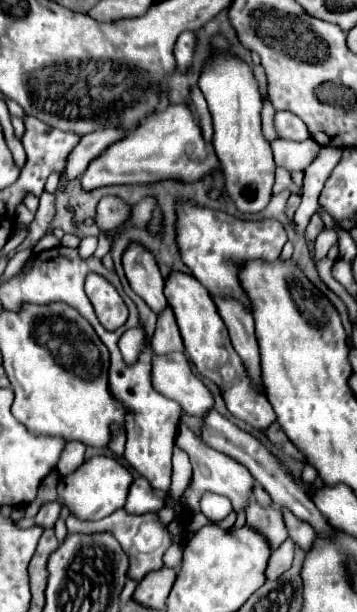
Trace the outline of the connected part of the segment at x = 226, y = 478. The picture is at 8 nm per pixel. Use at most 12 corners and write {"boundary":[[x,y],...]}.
{"boundary":[[180,423],[174,445],[194,467],[181,503],[199,513],[205,490],[234,511],[248,507],[254,479],[238,461],[208,447]]}

